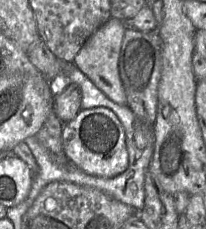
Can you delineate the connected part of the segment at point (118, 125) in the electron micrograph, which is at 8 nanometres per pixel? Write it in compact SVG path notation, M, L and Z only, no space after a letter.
M109 108L81 109L72 120L64 124L62 145L68 162L87 174L111 178L123 173L128 167L129 155L126 147L125 130L117 115Z

